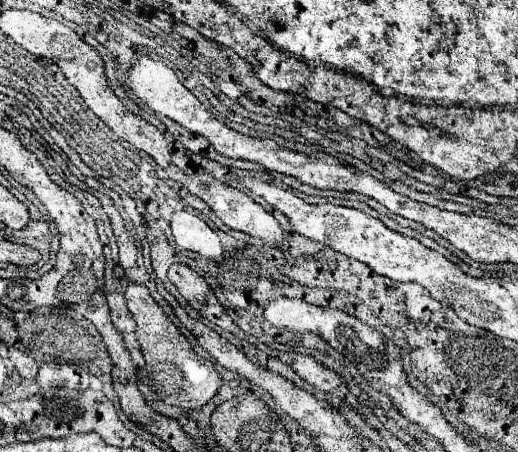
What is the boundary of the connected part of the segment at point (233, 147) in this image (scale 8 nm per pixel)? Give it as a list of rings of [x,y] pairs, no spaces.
[[[141,57],[133,63],[131,71],[129,71],[129,81],[127,85],[135,91],[135,95],[147,103],[155,113],[159,115],[167,115],[171,117],[173,121],[177,121],[179,125],[183,125],[185,129],[189,129],[191,133],[195,135],[201,135],[205,139],[209,139],[209,143],[225,157],[231,157],[231,159],[245,159],[245,161],[255,161],[263,167],[267,167],[269,171],[279,171],[279,173],[285,173],[285,175],[291,175],[295,179],[299,179],[301,183],[307,183],[311,187],[317,187],[317,189],[333,189],[333,191],[341,191],[341,193],[363,193],[367,197],[373,197],[375,201],[379,201],[381,205],[385,205],[391,213],[395,215],[401,215],[403,217],[403,205],[407,207],[409,205],[415,205],[415,207],[431,207],[431,211],[441,211],[433,205],[427,205],[427,203],[419,203],[419,201],[413,201],[409,197],[403,197],[399,193],[395,193],[393,189],[389,189],[385,183],[381,183],[379,179],[371,177],[369,173],[363,173],[359,171],[357,167],[353,165],[345,165],[341,161],[337,161],[337,157],[333,155],[327,155],[323,151],[317,151],[314,154],[311,153],[297,153],[297,151],[291,151],[291,149],[285,149],[281,145],[277,145],[273,139],[253,139],[249,135],[243,135],[243,133],[237,133],[235,129],[227,127],[225,123],[221,123],[219,119],[215,119],[207,109],[205,105],[189,91],[181,85],[181,81],[177,79],[177,75],[173,73],[173,69],[169,69],[165,63],[161,61],[155,61],[155,59],[149,59],[149,57]]]

